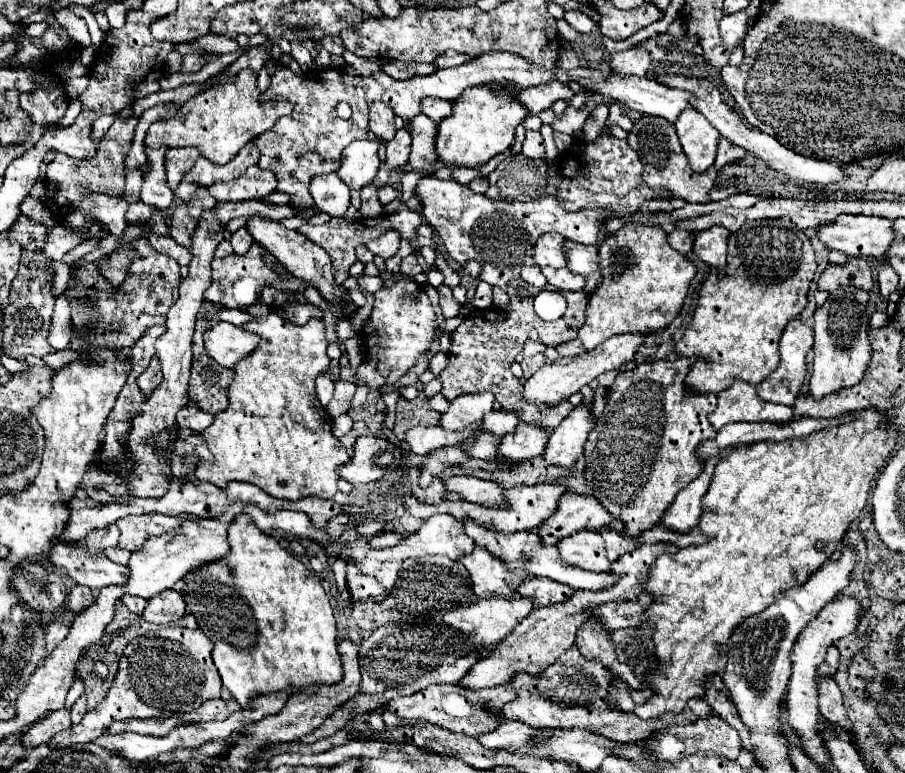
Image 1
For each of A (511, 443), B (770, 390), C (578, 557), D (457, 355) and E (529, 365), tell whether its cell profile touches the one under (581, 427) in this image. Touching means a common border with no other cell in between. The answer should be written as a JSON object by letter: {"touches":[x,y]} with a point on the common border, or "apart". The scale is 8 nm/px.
{"A":{"touches":[545,444]},"B":"apart","C":"apart","D":{"touches":[563,419]},"E":"apart"}

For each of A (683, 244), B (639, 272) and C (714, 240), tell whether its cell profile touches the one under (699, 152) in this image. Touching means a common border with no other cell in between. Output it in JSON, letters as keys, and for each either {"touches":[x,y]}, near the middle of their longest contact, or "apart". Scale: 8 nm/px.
{"A":"apart","B":"apart","C":"apart"}

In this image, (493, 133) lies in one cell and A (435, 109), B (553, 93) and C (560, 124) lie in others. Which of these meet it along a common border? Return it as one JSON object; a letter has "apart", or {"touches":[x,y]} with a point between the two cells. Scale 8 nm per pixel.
{"A":{"touches":[448,115]},"B":{"touches":[521,103]},"C":"apart"}

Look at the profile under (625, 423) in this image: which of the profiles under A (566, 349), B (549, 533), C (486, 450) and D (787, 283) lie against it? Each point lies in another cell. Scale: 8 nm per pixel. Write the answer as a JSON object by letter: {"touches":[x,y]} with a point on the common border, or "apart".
{"A":"apart","B":{"touches":[603,507]},"C":"apart","D":{"touches":[695,392]}}

